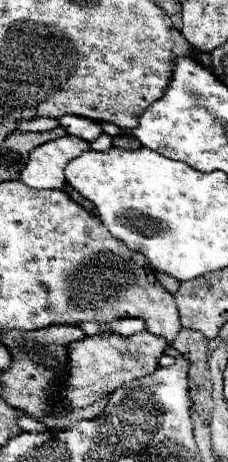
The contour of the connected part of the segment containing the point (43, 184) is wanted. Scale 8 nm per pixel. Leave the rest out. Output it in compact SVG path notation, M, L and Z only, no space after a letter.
M73 135L47 141L31 151L29 163L21 171L21 181L33 189L63 189L63 167L89 149L87 141Z

